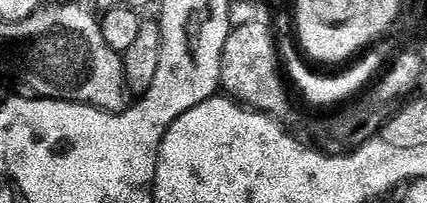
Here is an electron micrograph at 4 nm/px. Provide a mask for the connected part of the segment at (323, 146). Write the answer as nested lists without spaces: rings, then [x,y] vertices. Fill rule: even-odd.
[[[266,21],[248,22],[231,32],[225,39],[224,49],[221,51],[221,87],[233,100],[241,105],[267,114],[270,118],[281,123],[283,128],[296,139],[298,143],[306,147],[314,147],[322,154],[344,155],[365,146],[363,140],[348,140],[348,134],[336,134],[332,132],[334,121],[330,116],[318,118],[314,123],[308,123],[294,108],[290,96],[284,84],[284,72],[282,61],[278,54],[277,39],[273,27]]]

